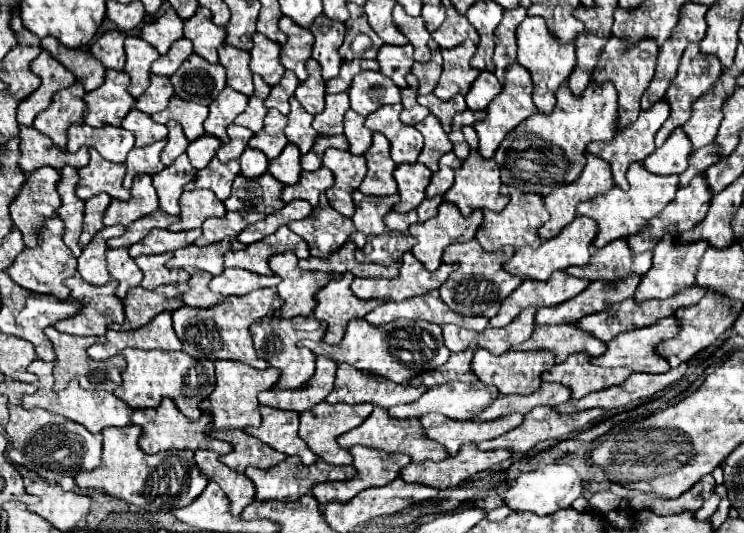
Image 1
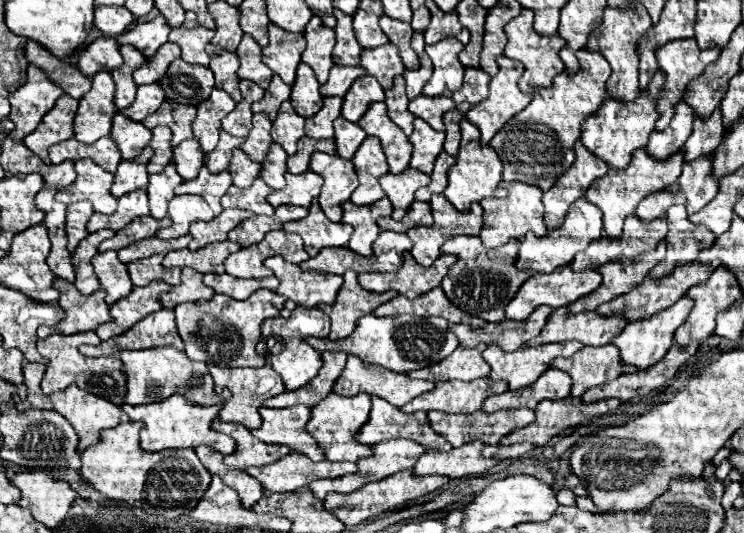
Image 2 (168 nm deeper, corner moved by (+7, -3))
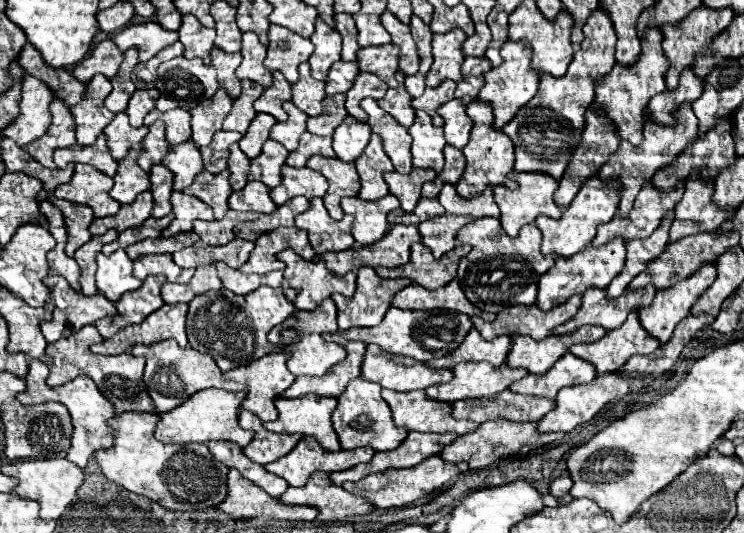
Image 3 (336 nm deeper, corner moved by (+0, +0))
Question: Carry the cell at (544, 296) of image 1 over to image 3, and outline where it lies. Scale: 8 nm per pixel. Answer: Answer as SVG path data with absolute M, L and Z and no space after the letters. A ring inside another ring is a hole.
M616 237L612 241L608 241L608 245L602 247L588 247L580 253L576 253L576 257L556 257L556 265L544 273L544 277L540 277L540 285L538 285L538 301L536 305L540 305L540 309L548 311L552 307L562 305L564 301L568 301L572 295L584 293L590 287L608 287L608 283L620 273L622 265L626 261L626 247L624 247L624 237Z

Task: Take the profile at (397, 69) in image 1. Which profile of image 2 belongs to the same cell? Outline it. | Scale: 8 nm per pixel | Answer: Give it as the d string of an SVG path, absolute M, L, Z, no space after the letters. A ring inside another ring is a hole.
M393 44L373 48L373 50L363 50L361 52L361 66L367 70L367 74L371 74L379 80L383 90L393 88L393 78L397 74L403 74L403 70L405 70L399 50Z

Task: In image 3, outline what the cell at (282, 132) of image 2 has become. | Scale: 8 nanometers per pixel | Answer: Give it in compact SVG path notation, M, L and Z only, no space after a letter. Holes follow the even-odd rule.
M292 101L284 103L284 111L288 113L288 121L276 123L270 131L270 139L282 143L288 151L294 151L298 141L300 141L300 135L306 131L308 117Z

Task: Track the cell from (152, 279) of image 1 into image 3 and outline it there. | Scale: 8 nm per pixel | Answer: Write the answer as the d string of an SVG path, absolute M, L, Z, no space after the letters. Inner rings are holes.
M144 255L134 261L134 271L138 279L146 279L148 275L166 275L168 281L176 281L182 269L174 265L172 255Z

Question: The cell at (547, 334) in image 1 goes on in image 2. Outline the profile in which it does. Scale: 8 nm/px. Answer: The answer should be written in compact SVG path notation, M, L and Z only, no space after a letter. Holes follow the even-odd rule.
M557 308L549 316L545 328L537 338L529 342L529 346L549 344L549 342L567 342L567 340L579 340L585 346L605 346L609 344L625 324L615 318L599 316L597 312L581 312L581 314L569 314L567 308Z

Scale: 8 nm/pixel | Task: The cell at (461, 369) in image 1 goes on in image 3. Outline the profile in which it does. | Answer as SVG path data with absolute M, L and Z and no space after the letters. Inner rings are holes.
M472 327L472 333L468 333L468 337L464 339L464 345L460 345L456 353L450 353L448 357L440 357L436 361L428 361L428 365L440 367L440 369L452 369L456 363L462 363L462 361L488 361L492 365L500 365L506 361L510 347L512 347L512 337L502 335L492 341L486 341Z

